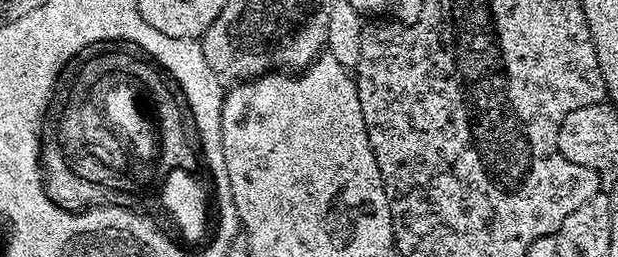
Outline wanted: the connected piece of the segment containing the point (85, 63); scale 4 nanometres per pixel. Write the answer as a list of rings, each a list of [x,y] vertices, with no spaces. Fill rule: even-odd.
[[[112,39],[109,43],[94,43],[92,47],[86,47],[85,50],[80,51],[62,70],[57,85],[53,88],[53,98],[49,100],[49,107],[43,116],[40,161],[43,168],[45,193],[56,207],[74,213],[80,213],[91,207],[129,208],[129,187],[121,183],[121,163],[125,163],[125,155],[121,155],[121,151],[125,151],[125,147],[133,147],[133,155],[129,155],[129,167],[133,167],[133,171],[125,171],[125,175],[129,175],[133,183],[157,183],[157,179],[153,179],[153,155],[161,159],[161,143],[165,143],[165,139],[173,143],[173,163],[177,163],[177,167],[189,167],[189,171],[193,171],[197,179],[205,179],[205,183],[209,183],[209,211],[213,211],[213,227],[209,227],[209,239],[221,239],[221,219],[225,219],[225,215],[221,215],[221,187],[217,183],[217,171],[213,171],[213,163],[209,160],[209,151],[205,151],[205,135],[201,135],[201,126],[197,123],[197,111],[193,111],[193,103],[189,103],[183,85],[179,85],[179,81],[175,81],[175,77],[171,77],[171,73],[167,73],[167,69],[163,69],[163,65],[159,65],[159,61],[155,61],[155,57],[139,45],[123,43],[119,39]],[[165,119],[189,119],[189,123],[181,127],[181,123],[165,123]]]

